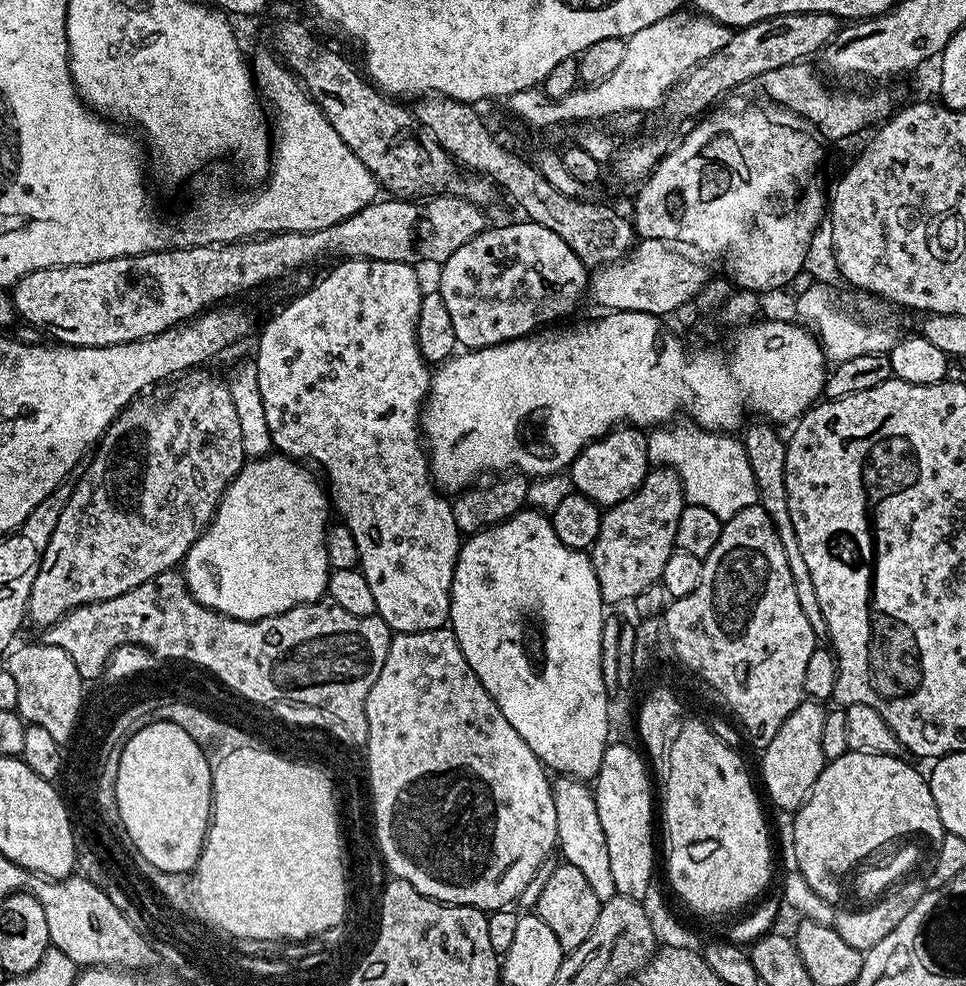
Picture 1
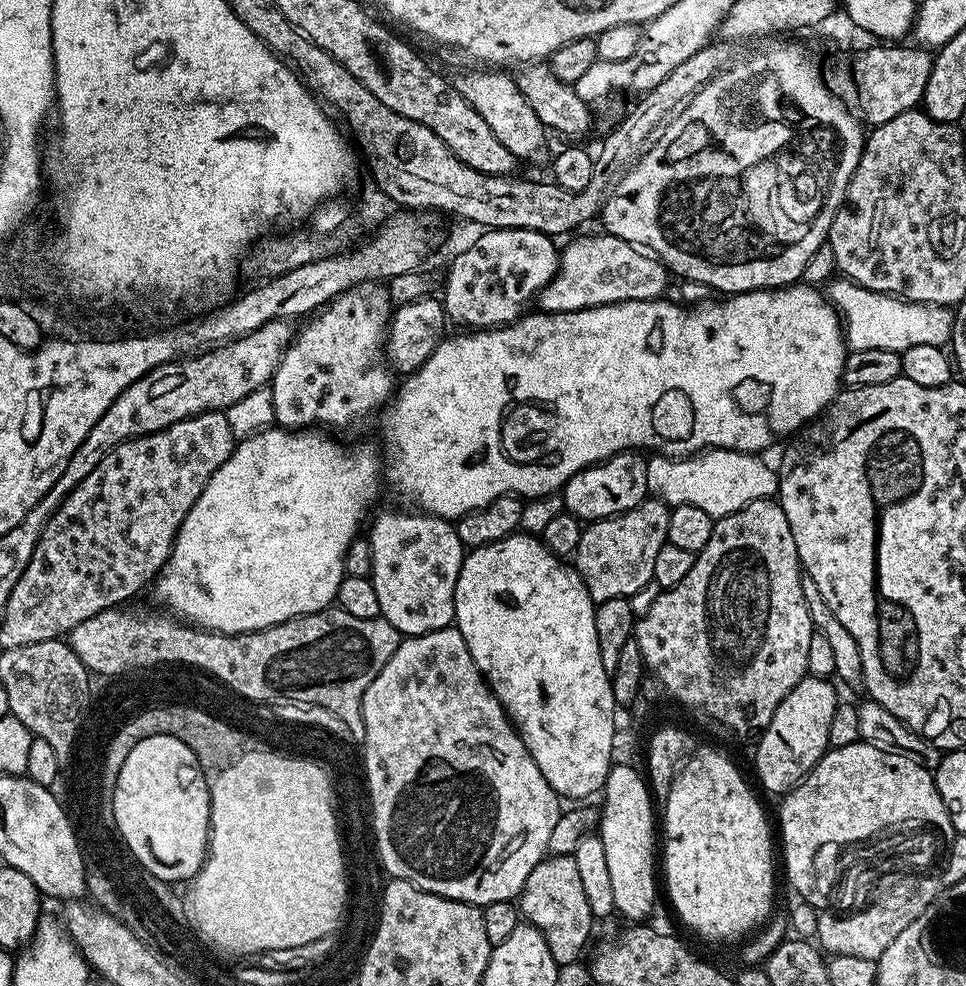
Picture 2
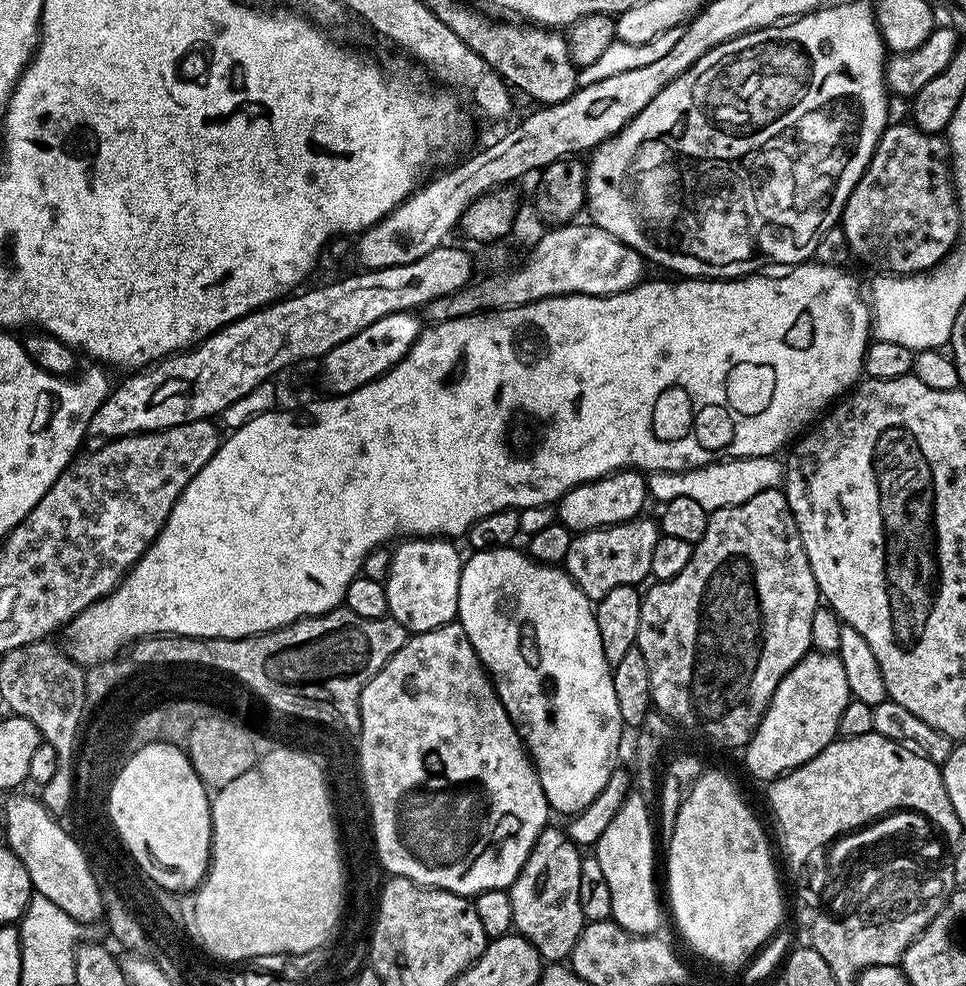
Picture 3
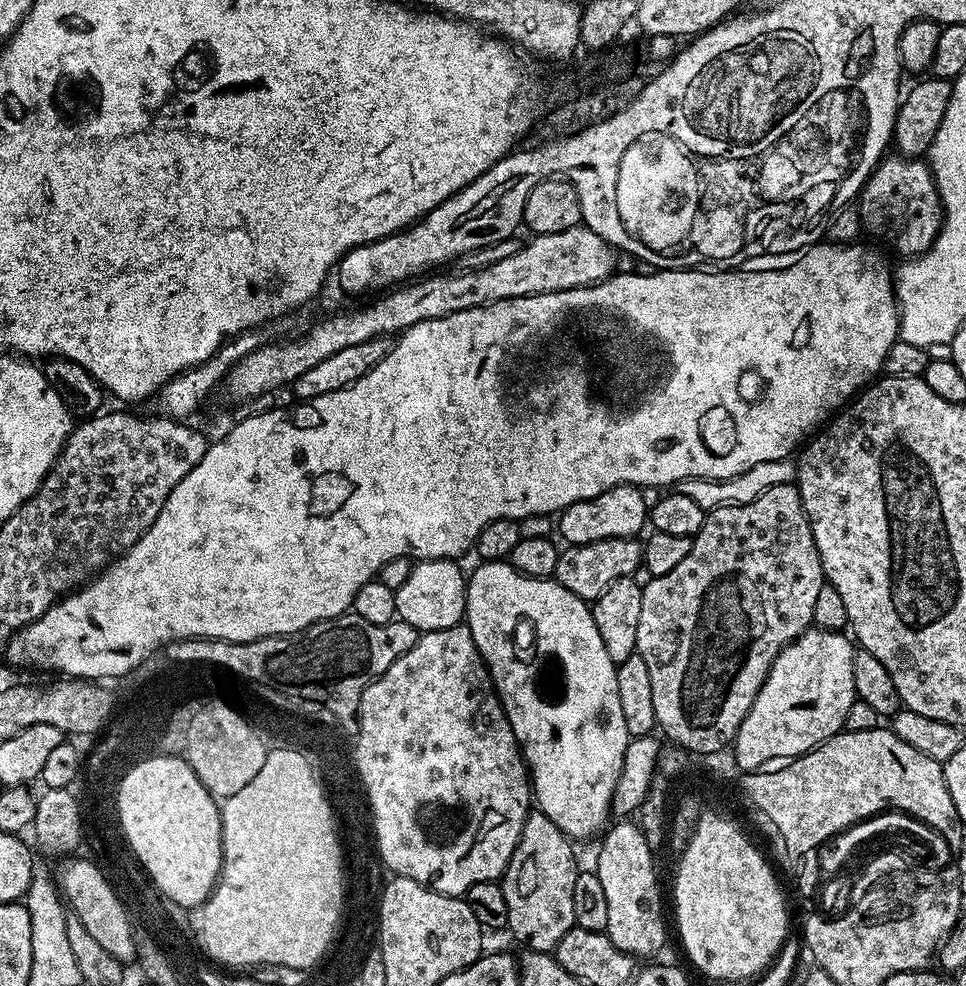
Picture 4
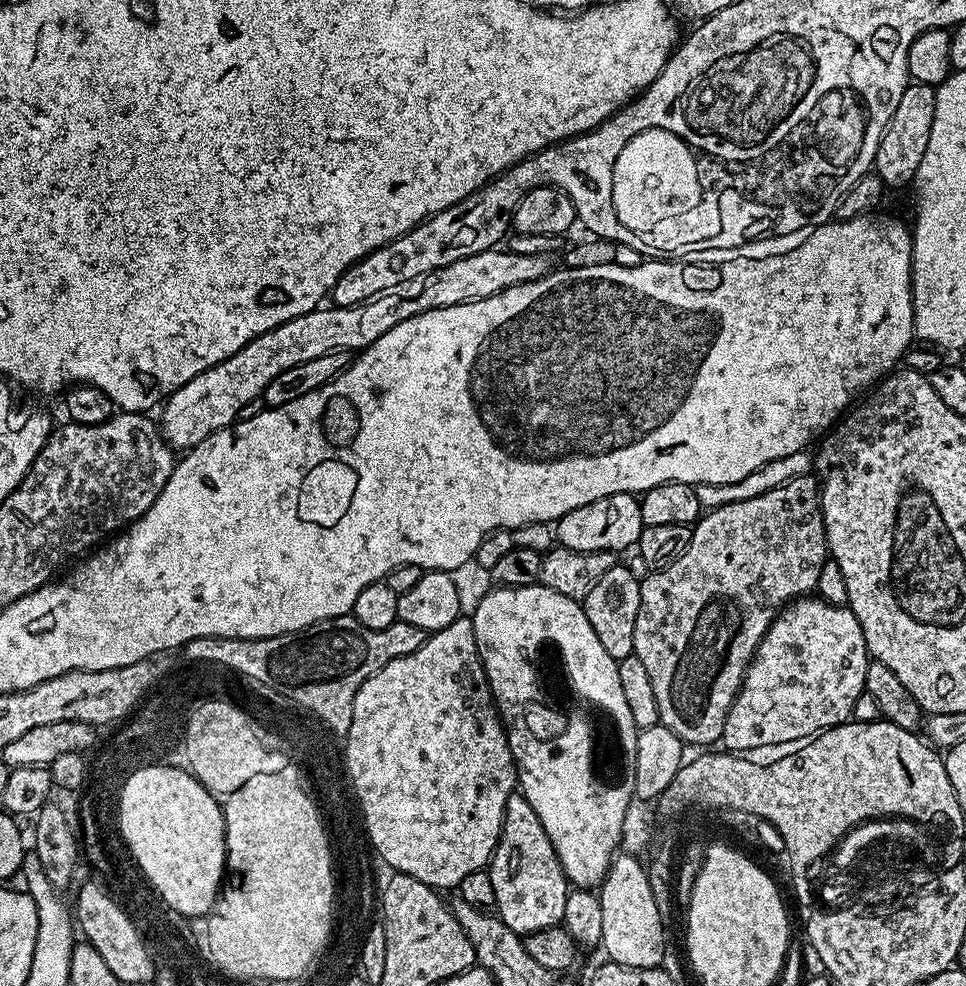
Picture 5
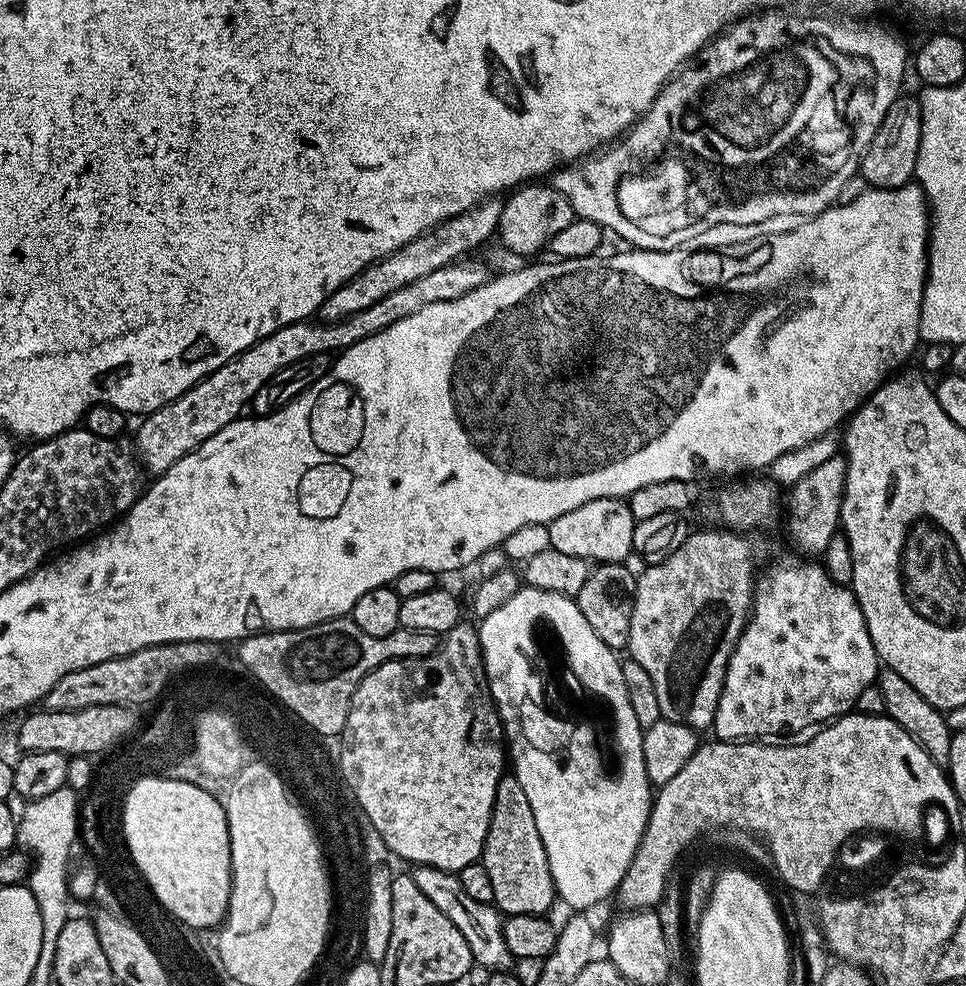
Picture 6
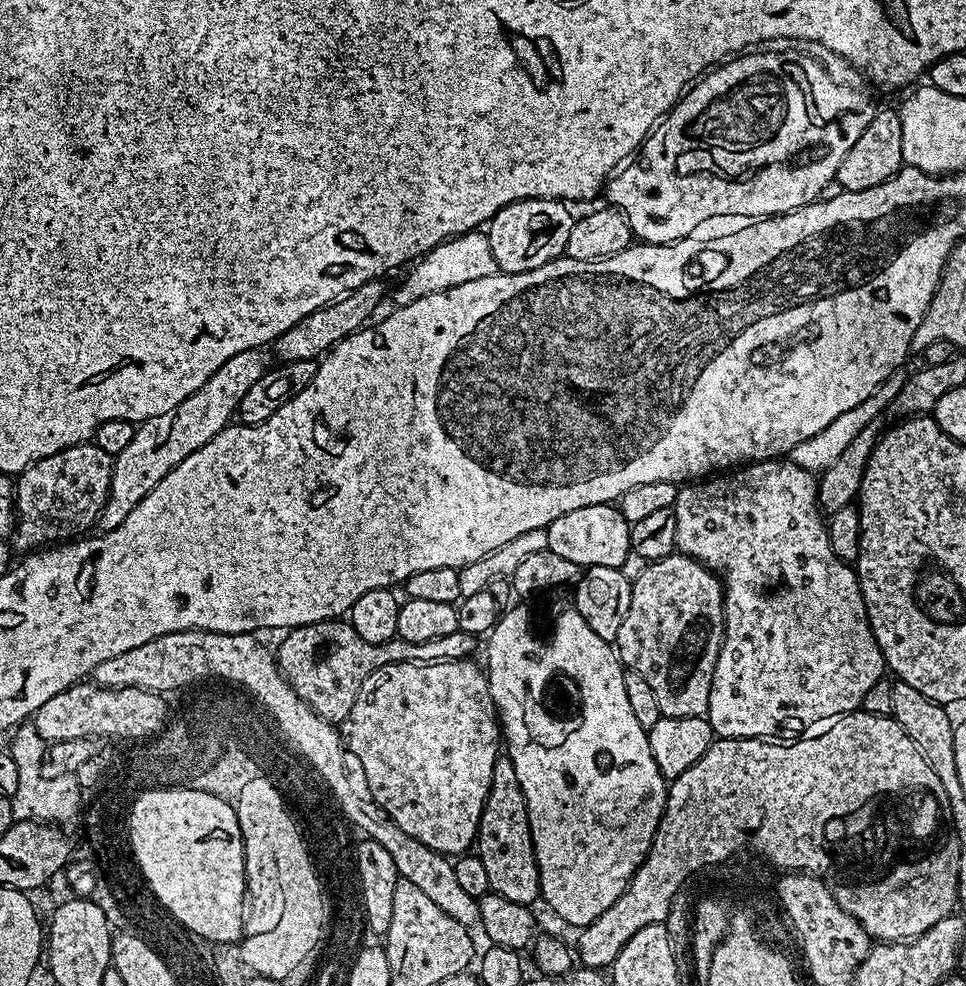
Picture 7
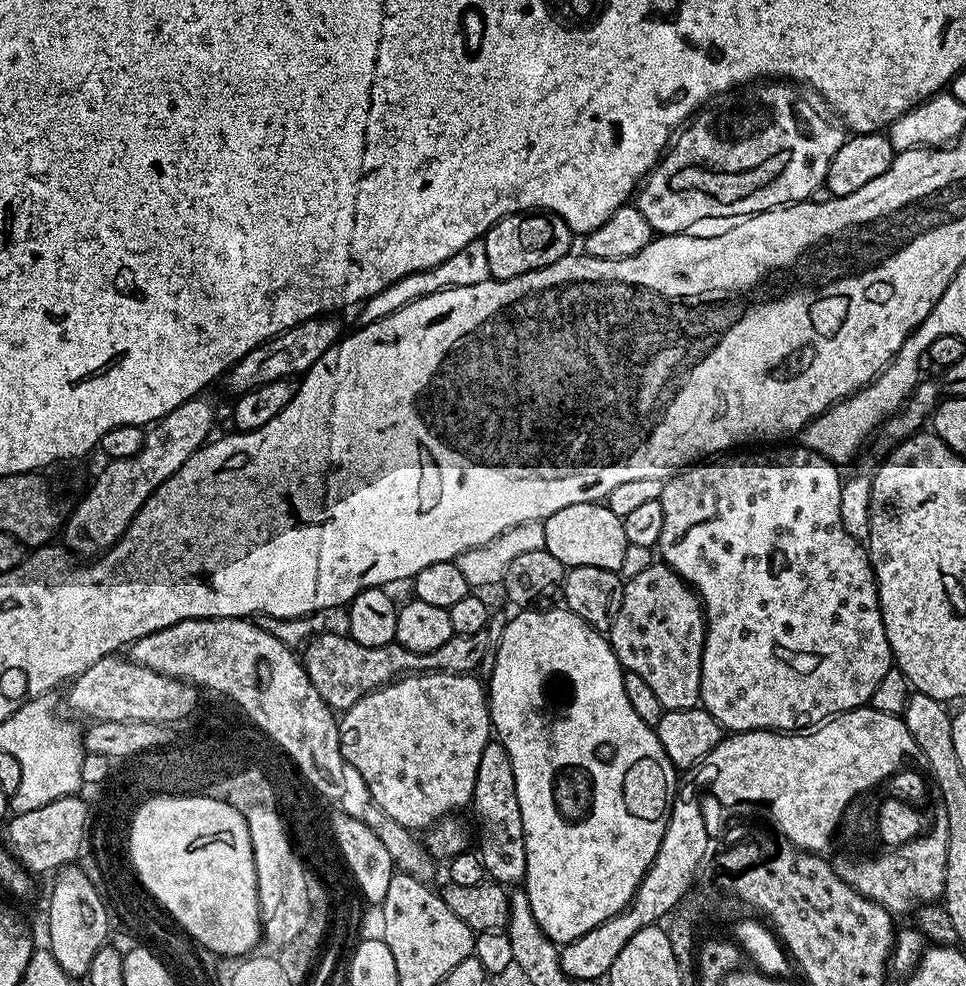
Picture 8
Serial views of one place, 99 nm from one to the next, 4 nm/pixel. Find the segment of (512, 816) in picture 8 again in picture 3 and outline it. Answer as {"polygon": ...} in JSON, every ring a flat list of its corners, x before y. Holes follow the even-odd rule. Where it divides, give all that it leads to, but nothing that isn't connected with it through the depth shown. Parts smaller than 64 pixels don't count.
{"polygon":[[563,827,544,828,542,834,538,834,538,842,534,842,534,850,530,850,530,858,526,858,526,866,522,866,518,878,507,889,510,905,513,906,512,927,532,943,534,950,538,950,541,961,567,961,574,950,574,942,578,942,578,934,582,934,584,929,586,921,582,914,582,902,578,898,581,859,581,849,569,838]]}

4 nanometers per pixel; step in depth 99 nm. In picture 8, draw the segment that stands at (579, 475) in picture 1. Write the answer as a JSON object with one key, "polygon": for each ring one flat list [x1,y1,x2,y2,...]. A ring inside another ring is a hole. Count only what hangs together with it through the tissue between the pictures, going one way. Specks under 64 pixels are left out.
{"polygon":[[573,502,570,506,558,508,554,514,550,514,543,525,546,534,544,547,568,568,598,566,602,570,619,573,624,559,630,553,623,519,613,514,604,502]]}

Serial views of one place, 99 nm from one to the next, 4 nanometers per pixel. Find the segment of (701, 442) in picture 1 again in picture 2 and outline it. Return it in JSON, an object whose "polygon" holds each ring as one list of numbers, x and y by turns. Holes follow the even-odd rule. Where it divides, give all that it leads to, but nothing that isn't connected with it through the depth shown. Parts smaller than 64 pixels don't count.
{"polygon":[[710,448,683,458,652,454,647,457,648,491,672,508,699,506,713,518,729,516,750,502,771,500,778,492,778,472,759,455,735,452,725,448]]}

